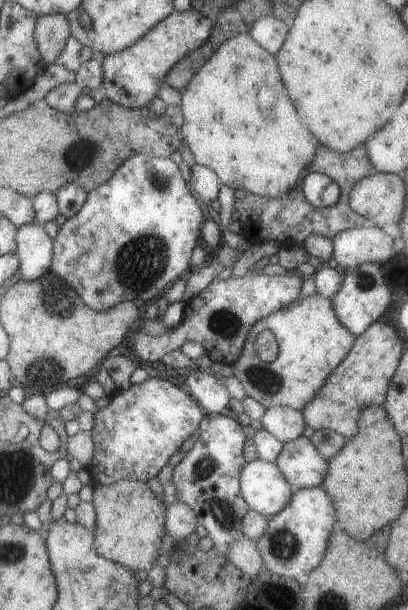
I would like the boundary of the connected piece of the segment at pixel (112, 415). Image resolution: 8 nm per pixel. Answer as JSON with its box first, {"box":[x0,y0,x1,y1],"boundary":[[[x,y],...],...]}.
{"box":[89,377,205,484],"boundary":[[[150,377],[127,390],[116,390],[105,408],[95,414],[91,430],[96,453],[89,470],[97,484],[128,478],[147,482],[205,422],[205,409],[186,391],[168,380]]]}

